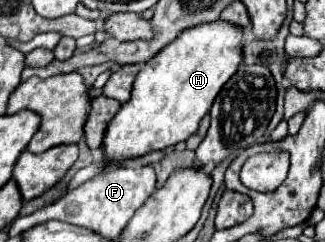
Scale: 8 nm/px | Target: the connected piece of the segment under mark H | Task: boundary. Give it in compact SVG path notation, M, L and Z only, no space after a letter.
M217 20L185 30L175 42L151 58L135 78L129 102L121 104L105 130L103 160L107 164L121 164L151 150L175 146L195 134L215 96L241 64L241 36L243 30L239 26Z

